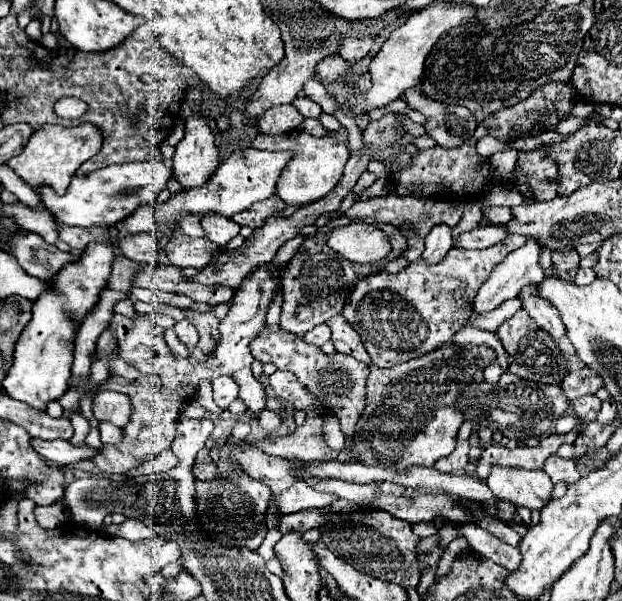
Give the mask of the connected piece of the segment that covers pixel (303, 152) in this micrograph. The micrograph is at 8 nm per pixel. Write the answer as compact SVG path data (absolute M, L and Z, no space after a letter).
M300 129L282 133L282 135L260 133L252 141L252 147L260 149L260 151L292 151L292 159L288 161L286 169L282 169L278 183L276 183L276 195L280 199L284 199L286 205L306 205L306 203L312 203L312 201L324 197L326 193L330 193L336 187L336 183L342 179L344 165L350 157L346 143L338 141L336 137L318 139Z

